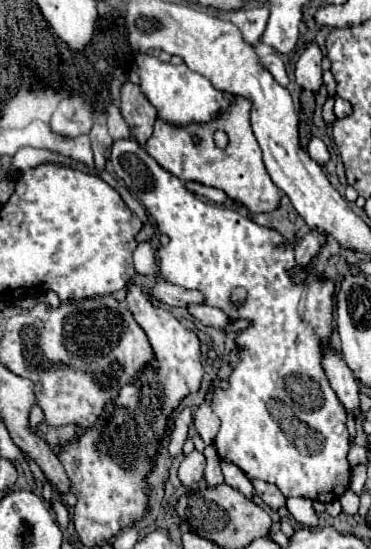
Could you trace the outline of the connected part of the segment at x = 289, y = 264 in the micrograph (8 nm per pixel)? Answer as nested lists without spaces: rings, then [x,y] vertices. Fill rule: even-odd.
[[[133,138],[113,142],[111,164],[125,186],[137,194],[157,232],[169,236],[169,244],[157,250],[159,274],[175,286],[199,290],[205,304],[221,308],[229,322],[237,322],[241,316],[249,318],[249,326],[239,330],[235,338],[239,362],[227,378],[227,390],[213,388],[211,408],[221,420],[219,434],[213,442],[219,458],[233,462],[251,478],[277,484],[287,498],[303,496],[319,502],[333,502],[341,498],[349,488],[351,478],[351,466],[347,462],[347,452],[351,448],[347,414],[343,412],[343,406],[329,386],[321,366],[323,354],[331,344],[335,282],[321,276],[315,268],[307,268],[307,276],[299,284],[291,282],[291,276],[297,274],[299,268],[295,264],[293,246],[277,230],[259,226],[229,208],[195,198],[195,194],[191,194],[179,178],[163,170]],[[239,286],[247,290],[247,300],[241,308],[235,308],[229,294]]]

